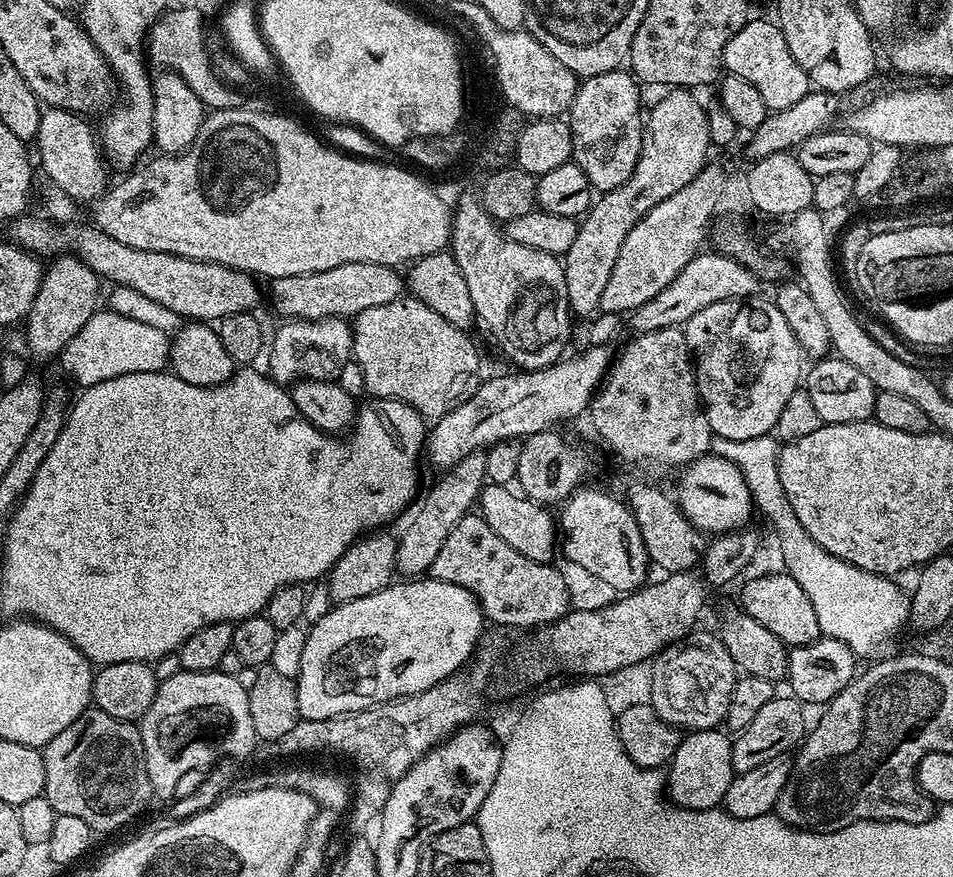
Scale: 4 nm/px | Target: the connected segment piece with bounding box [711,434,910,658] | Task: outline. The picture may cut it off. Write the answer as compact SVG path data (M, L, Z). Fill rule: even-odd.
M769 434L766 436L759 436L758 438L746 438L745 440L735 440L734 438L722 438L721 436L713 436L711 451L715 455L726 458L730 462L734 462L734 466L738 466L738 470L742 470L742 478L746 478L746 486L750 490L752 495L752 502L757 513L760 512L765 516L766 519L772 523L772 528L776 531L776 540L780 543L780 556L784 559L784 564L782 564L783 571L788 573L790 578L794 578L794 582L798 582L798 586L802 586L803 592L806 594L806 598L810 598L810 603L814 605L814 614L818 617L818 624L820 626L821 633L830 638L838 638L838 642L846 642L846 646L850 646L850 650L854 653L857 658L864 658L864 656L875 657L877 654L875 652L880 652L892 639L895 638L896 632L900 632L904 628L904 623L907 625L910 620L910 596L906 591L903 592L902 589L896 585L897 581L895 579L889 578L887 576L879 576L877 572L867 572L862 570L858 566L854 566L850 562L846 562L842 558L838 558L834 554L830 554L830 550L826 550L822 546L818 546L818 542L814 542L814 538L810 538L810 534L806 534L806 526L802 526L802 522L798 522L798 514L794 514L794 506L790 506L790 498L784 496L784 491L782 490L782 478L778 478L778 458L780 457L780 449L782 447L781 441L777 440L775 435Z

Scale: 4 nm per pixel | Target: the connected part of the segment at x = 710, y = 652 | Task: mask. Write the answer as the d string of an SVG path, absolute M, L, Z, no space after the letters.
M691 631L686 639L667 644L652 660L652 694L649 704L663 721L686 732L717 728L727 719L730 697L738 679L736 664L719 637L713 631L696 631Z

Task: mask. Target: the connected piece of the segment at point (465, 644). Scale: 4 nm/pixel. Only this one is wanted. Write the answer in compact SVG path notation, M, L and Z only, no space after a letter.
M408 578L400 583L404 584L393 582L369 597L336 604L326 618L307 629L301 670L295 678L298 710L303 719L344 716L387 700L430 690L438 682L461 671L473 659L486 625L486 617L474 594L454 582L431 578Z

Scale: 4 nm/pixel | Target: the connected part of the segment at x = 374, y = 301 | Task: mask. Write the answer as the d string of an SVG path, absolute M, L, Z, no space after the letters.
M346 262L334 270L311 272L305 276L287 276L271 281L272 304L280 318L290 320L321 320L331 316L355 318L370 306L382 306L405 295L406 280L391 264L374 262Z

